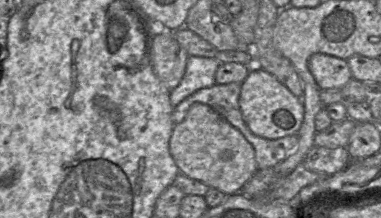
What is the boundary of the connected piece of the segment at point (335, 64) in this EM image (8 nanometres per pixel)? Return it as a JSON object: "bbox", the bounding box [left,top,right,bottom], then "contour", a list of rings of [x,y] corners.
{"bbox":[308,53,353,90],"contour":[[[323,53],[310,56],[308,67],[320,90],[340,88],[353,78],[347,60]]]}

